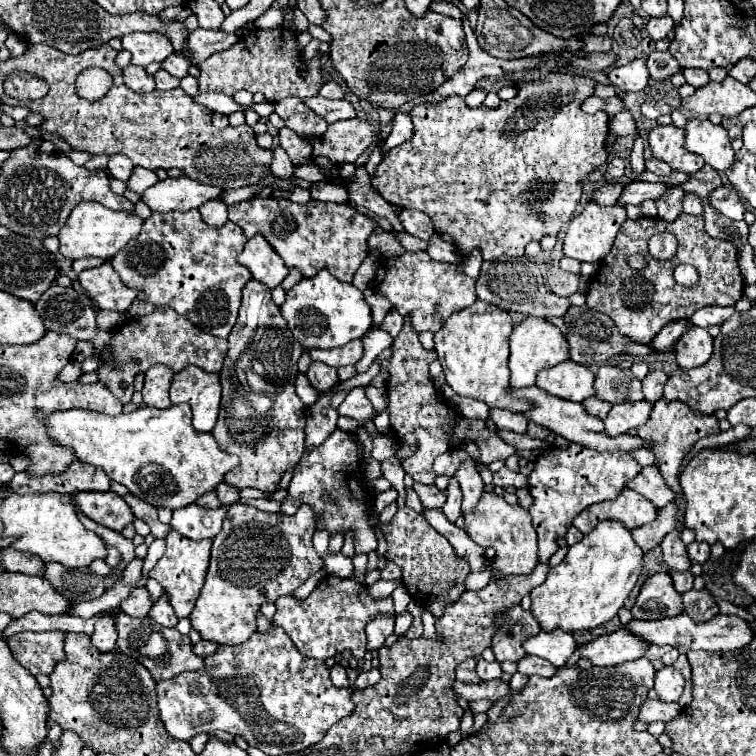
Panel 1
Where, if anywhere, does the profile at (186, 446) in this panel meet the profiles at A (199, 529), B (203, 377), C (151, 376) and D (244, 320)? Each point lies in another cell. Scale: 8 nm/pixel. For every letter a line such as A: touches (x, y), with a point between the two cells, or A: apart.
A: touches (183, 506)
B: touches (191, 417)
C: touches (159, 408)
D: touches (226, 452)

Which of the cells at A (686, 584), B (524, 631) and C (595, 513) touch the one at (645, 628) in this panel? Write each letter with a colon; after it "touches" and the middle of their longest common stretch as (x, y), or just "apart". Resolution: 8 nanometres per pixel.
A: apart
B: apart
C: apart

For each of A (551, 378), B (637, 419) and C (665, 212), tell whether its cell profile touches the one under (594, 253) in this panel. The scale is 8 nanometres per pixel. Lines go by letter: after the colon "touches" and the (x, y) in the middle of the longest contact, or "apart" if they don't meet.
A: apart
B: apart
C: apart

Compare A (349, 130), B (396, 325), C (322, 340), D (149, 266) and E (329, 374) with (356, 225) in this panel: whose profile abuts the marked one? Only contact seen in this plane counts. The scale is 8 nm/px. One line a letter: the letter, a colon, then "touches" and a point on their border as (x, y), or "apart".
A: apart
B: apart
C: touches (331, 273)
D: touches (239, 226)
E: apart

